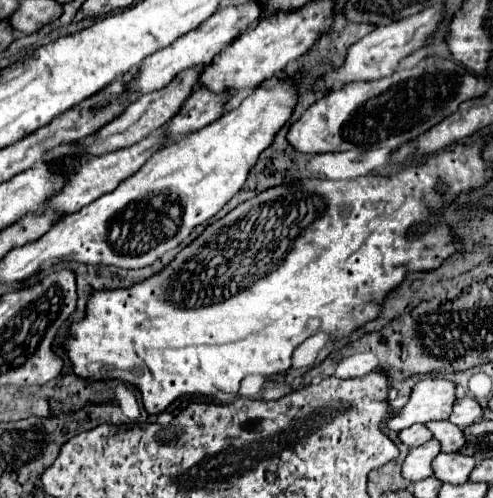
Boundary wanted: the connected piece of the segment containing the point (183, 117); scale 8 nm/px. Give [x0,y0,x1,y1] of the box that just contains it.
[166,88,232,140]

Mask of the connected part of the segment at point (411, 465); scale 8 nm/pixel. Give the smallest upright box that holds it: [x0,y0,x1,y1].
[402,440,440,482]

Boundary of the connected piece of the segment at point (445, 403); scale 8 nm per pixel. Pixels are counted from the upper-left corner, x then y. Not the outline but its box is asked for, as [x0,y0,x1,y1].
[386,376,454,432]

